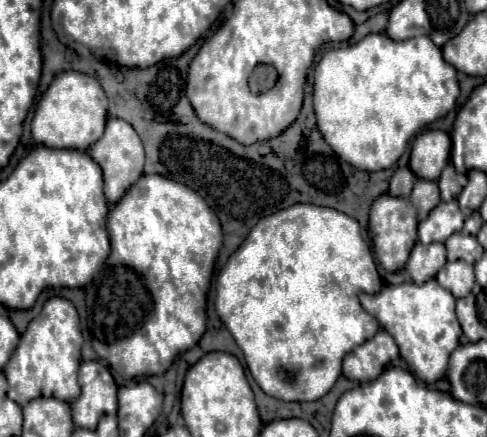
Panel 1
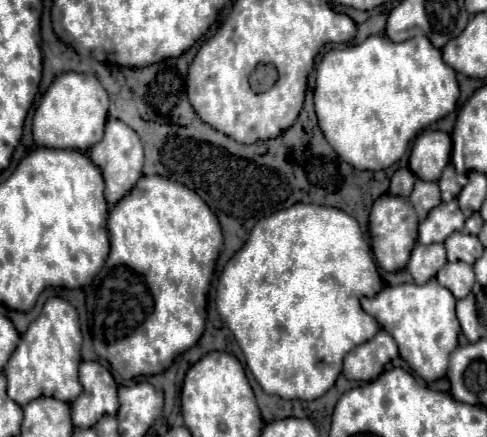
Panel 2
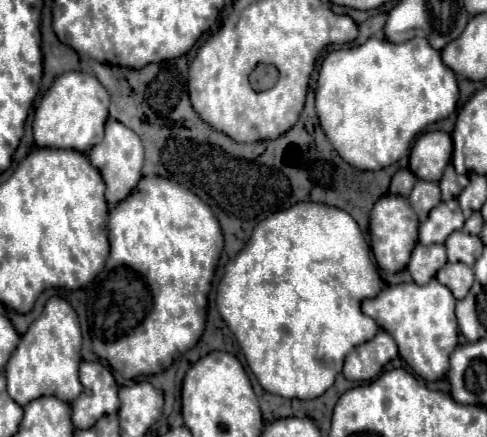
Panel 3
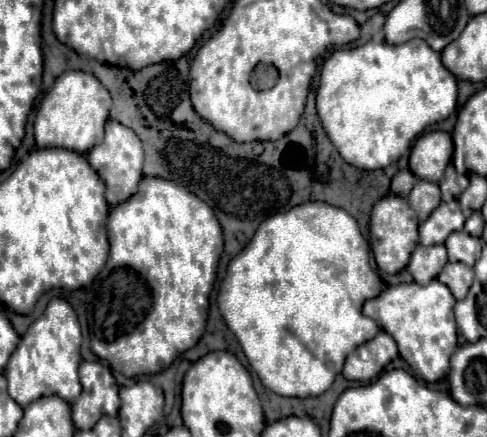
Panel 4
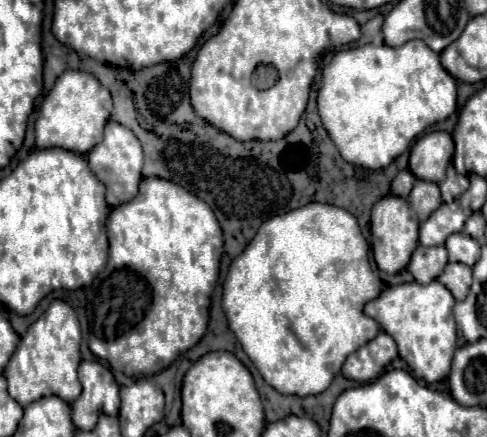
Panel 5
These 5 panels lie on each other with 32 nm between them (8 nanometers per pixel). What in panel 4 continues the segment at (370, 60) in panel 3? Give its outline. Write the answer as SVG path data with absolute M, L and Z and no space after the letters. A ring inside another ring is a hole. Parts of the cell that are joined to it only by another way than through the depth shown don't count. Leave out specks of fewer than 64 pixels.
M370 40L364 46L336 50L324 62L316 110L328 138L348 164L378 170L400 160L426 126L455 112L456 98L456 78L426 40L408 40L398 46Z

